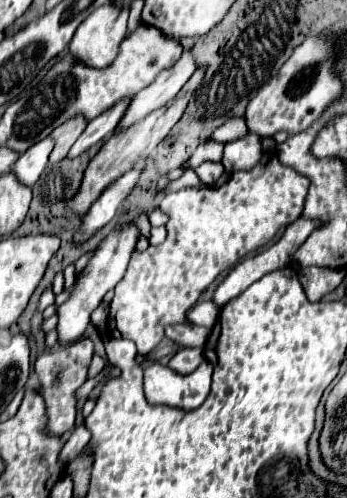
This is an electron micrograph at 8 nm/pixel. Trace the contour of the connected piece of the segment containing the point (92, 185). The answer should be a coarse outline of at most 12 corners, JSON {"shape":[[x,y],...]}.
{"shape":[[206,67],[174,99],[118,129],[90,161],[70,207],[84,215],[104,187],[148,159],[182,119]]}

